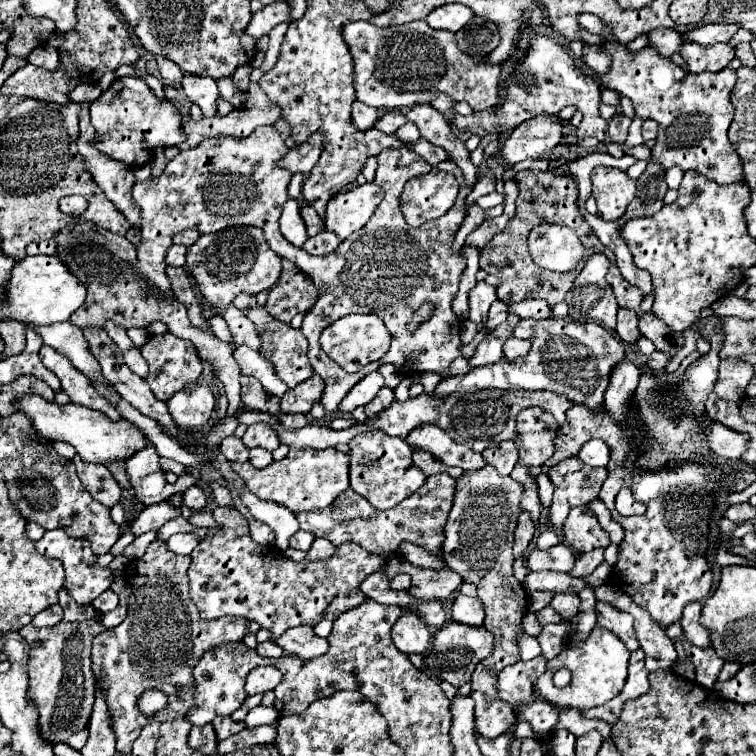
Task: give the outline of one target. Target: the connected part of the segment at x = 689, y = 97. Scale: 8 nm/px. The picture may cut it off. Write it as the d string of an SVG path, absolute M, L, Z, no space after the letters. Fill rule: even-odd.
M579 14L579 24L591 34L603 36L599 48L611 58L609 70L605 74L597 74L603 88L611 88L627 96L633 102L639 118L659 122L653 156L665 170L673 166L695 170L717 184L733 184L743 180L743 162L727 138L727 128L733 120L733 104L729 94L737 80L735 70L725 68L717 74L685 74L675 62L663 58L655 48L645 46L639 52L629 52L627 46L617 44L619 40L613 38L609 28L605 28L605 24L593 14Z

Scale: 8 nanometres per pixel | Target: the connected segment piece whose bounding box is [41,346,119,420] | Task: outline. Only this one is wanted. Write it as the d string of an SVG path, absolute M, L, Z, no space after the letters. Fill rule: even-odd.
M49 346L41 348L41 360L43 364L57 374L57 378L61 380L63 392L71 398L73 404L81 404L93 410L101 410L105 412L111 420L115 420L119 416L119 412L97 394L97 390L91 386L91 380L85 378L81 372L77 372L77 368L73 368L71 360L61 356L59 352L55 352Z

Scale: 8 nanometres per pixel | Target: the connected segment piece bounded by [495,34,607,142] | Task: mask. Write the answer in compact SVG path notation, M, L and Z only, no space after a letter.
M535 34L531 38L531 48L525 58L515 66L515 72L505 80L507 98L495 110L501 118L503 130L509 132L521 122L535 118L539 114L553 116L559 114L561 108L573 104L579 112L583 112L583 122L579 126L579 140L583 138L597 138L599 142L605 138L607 122L599 116L599 102L601 102L601 86L593 78L585 76L573 62L573 58L551 38Z

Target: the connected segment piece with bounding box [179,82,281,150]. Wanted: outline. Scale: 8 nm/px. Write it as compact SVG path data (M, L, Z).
M251 82L249 86L249 98L245 102L243 108L237 108L233 112L229 112L227 116L221 116L221 118L213 118L213 120L199 120L199 122L193 122L189 120L185 124L185 134L187 134L187 140L179 146L181 150L187 150L187 148L195 148L201 140L205 138L217 138L217 136L233 136L233 138L247 138L251 136L251 132L259 126L267 126L267 124L273 124L279 120L279 110L273 108L267 100L265 100L265 94L259 90L259 84L257 82Z

